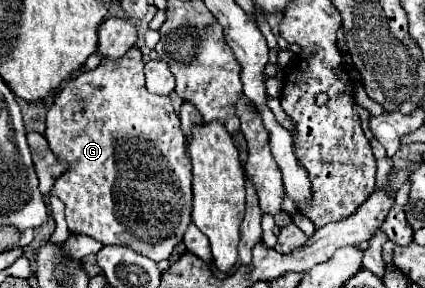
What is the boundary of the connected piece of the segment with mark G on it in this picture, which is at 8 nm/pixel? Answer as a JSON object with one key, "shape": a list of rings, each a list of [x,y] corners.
{"shape":[[[137,47],[119,59],[101,59],[93,71],[71,79],[47,111],[45,137],[53,155],[67,163],[67,171],[55,181],[51,195],[65,203],[71,233],[89,235],[103,245],[127,245],[153,261],[169,259],[191,223],[191,161],[171,99],[149,93],[145,87]]]}

